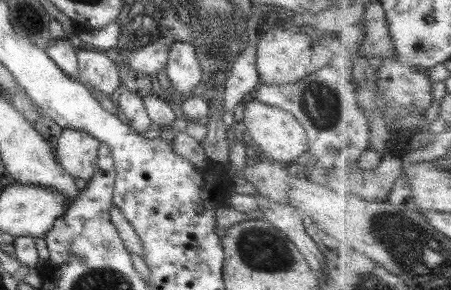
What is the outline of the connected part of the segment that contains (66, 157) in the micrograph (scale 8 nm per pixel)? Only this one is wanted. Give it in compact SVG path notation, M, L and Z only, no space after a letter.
M63 129L54 148L55 159L66 174L87 181L96 168L98 145L99 140L89 134Z

